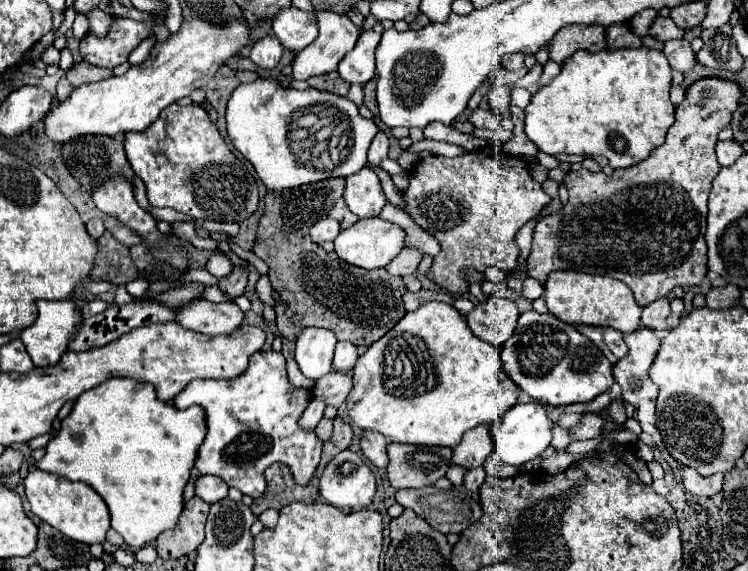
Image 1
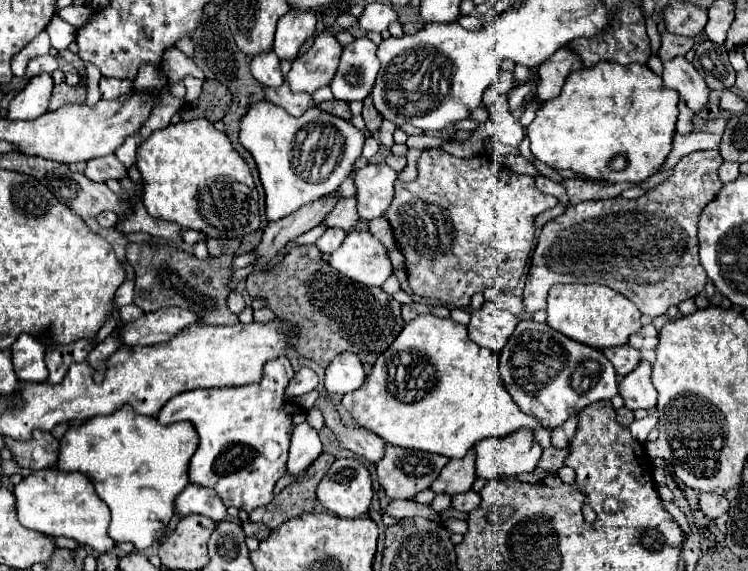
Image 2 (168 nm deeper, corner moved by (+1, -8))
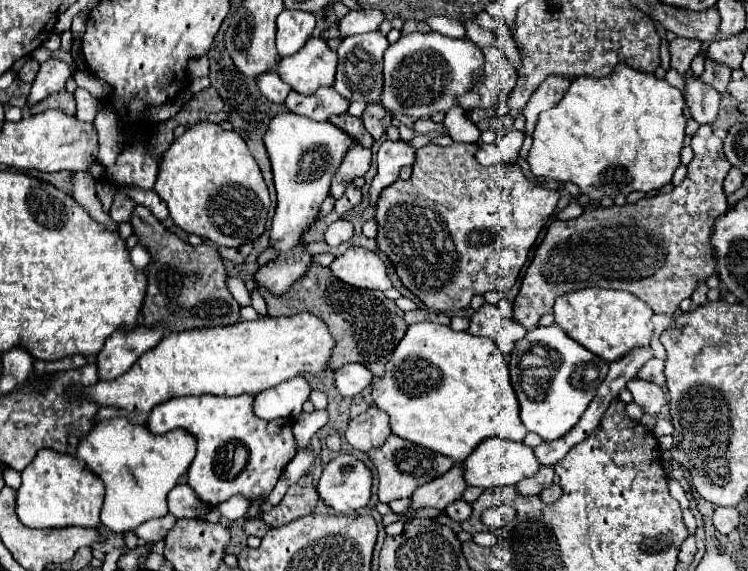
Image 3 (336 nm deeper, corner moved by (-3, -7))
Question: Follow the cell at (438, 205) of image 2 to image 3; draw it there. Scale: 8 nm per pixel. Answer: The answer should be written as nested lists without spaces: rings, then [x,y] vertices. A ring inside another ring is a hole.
[[[453,143],[449,147],[425,145],[417,149],[411,179],[397,179],[381,193],[375,207],[379,249],[395,265],[401,283],[435,311],[465,309],[473,295],[483,295],[485,291],[509,291],[559,201],[559,191],[535,187],[525,179],[517,163],[483,167],[475,159],[477,147],[477,143]]]

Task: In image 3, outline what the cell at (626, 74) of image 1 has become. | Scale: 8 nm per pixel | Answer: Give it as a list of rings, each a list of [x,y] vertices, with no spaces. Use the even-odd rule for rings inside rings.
[[[625,63],[615,65],[611,75],[601,79],[573,79],[561,103],[539,115],[527,163],[533,175],[553,181],[571,181],[593,201],[611,197],[611,189],[645,193],[661,189],[663,185],[671,183],[671,177],[679,167],[679,151],[685,141],[683,107],[685,99],[679,89],[671,87],[665,79],[657,79],[651,73],[639,73]]]

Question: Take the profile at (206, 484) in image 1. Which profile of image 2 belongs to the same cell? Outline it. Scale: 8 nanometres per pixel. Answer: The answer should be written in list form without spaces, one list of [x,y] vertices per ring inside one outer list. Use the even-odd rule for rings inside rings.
[[[187,484],[183,492],[175,498],[175,514],[189,516],[189,514],[203,514],[215,522],[227,518],[225,504],[211,492],[211,488],[203,488],[197,484]]]

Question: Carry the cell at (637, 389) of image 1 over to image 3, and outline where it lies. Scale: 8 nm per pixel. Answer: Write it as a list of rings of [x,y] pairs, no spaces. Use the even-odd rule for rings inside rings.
[[[631,381],[631,383],[627,383],[627,389],[631,391],[633,401],[643,409],[643,413],[657,415],[659,409],[667,403],[665,391],[659,385],[655,385],[655,383]]]

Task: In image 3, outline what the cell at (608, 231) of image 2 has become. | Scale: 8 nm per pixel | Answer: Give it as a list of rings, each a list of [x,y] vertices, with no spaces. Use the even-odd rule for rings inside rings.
[[[701,125],[699,131],[693,135],[691,143],[693,143],[693,153],[695,153],[695,157],[693,157],[693,161],[687,165],[687,177],[685,177],[683,183],[677,185],[671,193],[661,193],[659,197],[645,197],[645,199],[639,199],[639,201],[633,203],[633,205],[627,203],[627,205],[623,205],[623,207],[611,205],[611,207],[599,207],[599,209],[585,209],[585,211],[583,211],[577,219],[573,219],[573,221],[559,221],[559,219],[555,219],[555,221],[547,227],[547,233],[545,233],[541,245],[537,247],[535,257],[533,257],[533,261],[531,261],[527,273],[525,273],[525,279],[523,279],[523,283],[521,283],[521,291],[519,291],[519,295],[517,295],[515,303],[513,303],[513,311],[515,311],[513,319],[519,321],[525,329],[533,329],[533,327],[537,327],[537,321],[539,321],[541,315],[553,311],[553,303],[555,303],[555,299],[557,299],[559,295],[569,293],[569,291],[575,291],[575,289],[583,289],[583,287],[603,287],[603,289],[623,289],[623,291],[629,291],[629,293],[637,295],[641,301],[645,301],[645,303],[653,309],[653,313],[673,313],[673,311],[679,307],[679,303],[681,303],[683,299],[691,297],[693,291],[695,291],[701,283],[705,283],[705,281],[715,273],[715,261],[713,261],[709,237],[711,237],[711,227],[713,227],[715,217],[719,217],[721,213],[725,213],[727,207],[729,207],[729,205],[727,205],[727,195],[725,195],[725,191],[723,191],[723,179],[725,179],[727,171],[731,169],[731,163],[727,161],[727,157],[725,157],[725,153],[723,153],[723,143],[721,143],[721,139],[717,139],[717,137],[713,135],[713,131],[711,131],[709,125]]]

